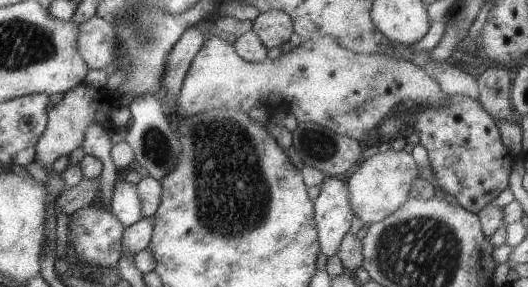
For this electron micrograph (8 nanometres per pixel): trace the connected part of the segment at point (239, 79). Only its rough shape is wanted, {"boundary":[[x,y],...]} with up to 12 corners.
{"boundary":[[209,35],[179,117],[280,92],[298,122],[367,144],[410,98],[448,104],[409,60],[323,37],[245,62]]}

